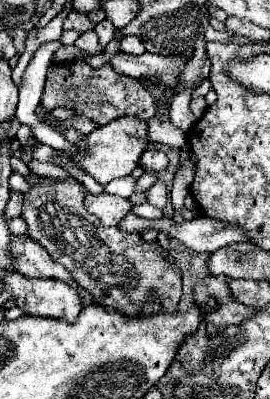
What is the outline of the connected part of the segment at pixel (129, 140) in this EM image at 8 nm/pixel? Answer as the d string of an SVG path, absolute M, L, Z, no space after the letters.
M124 116L120 120L112 120L106 126L98 126L94 132L86 134L80 142L76 142L76 152L80 152L80 170L90 174L98 184L108 184L114 178L128 176L140 160L148 138L146 138L146 122L134 116Z

